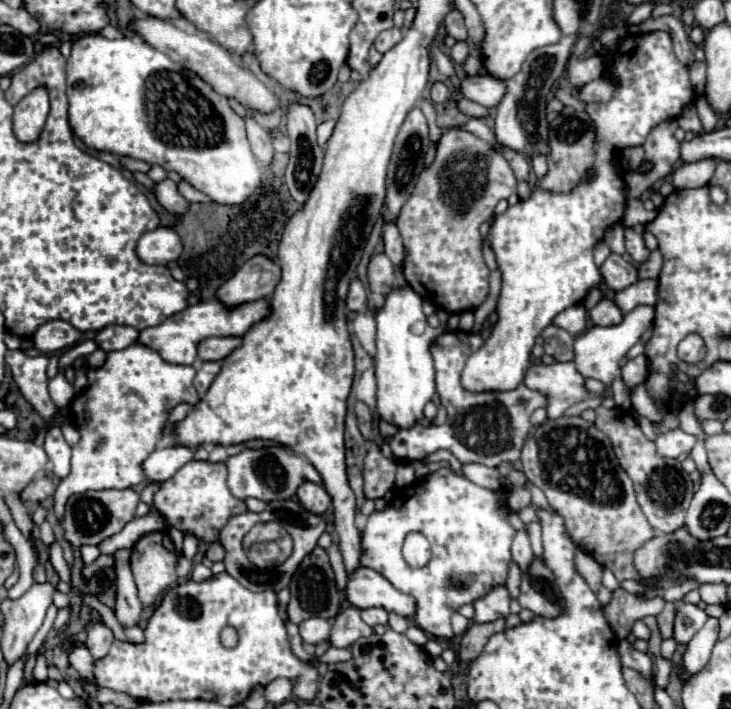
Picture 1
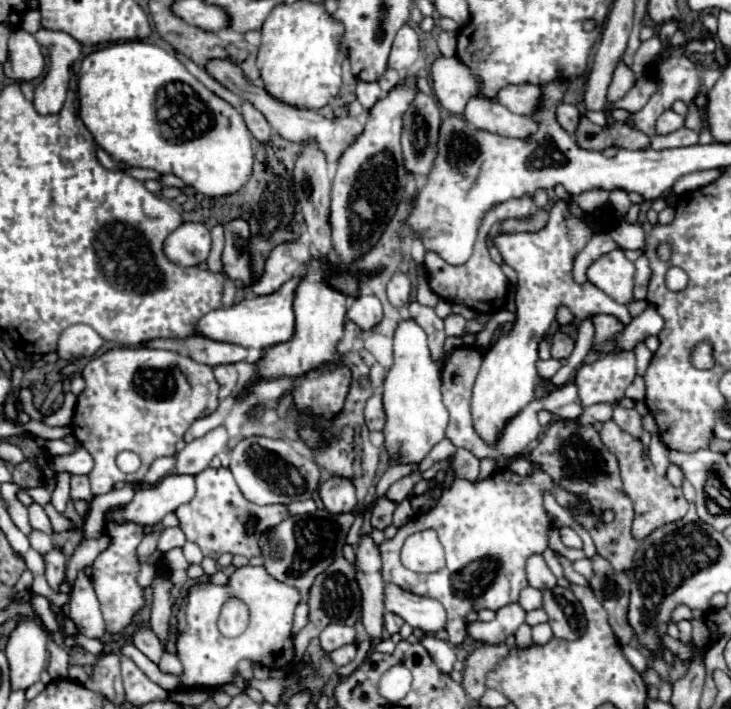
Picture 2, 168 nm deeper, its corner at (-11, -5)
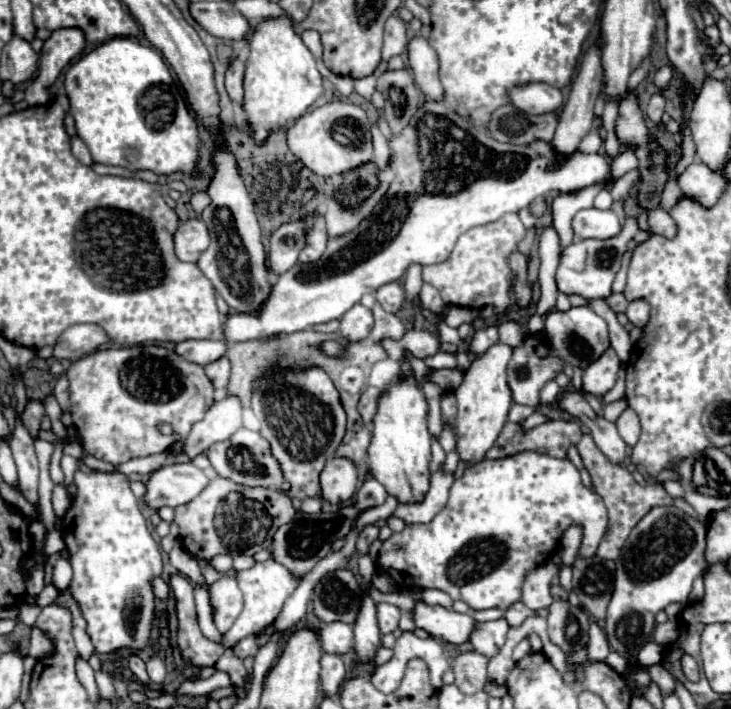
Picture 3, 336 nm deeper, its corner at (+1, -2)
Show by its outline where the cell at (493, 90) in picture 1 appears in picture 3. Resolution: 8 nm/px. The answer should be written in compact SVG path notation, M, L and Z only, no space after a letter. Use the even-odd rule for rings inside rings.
M530 83L524 87L512 87L510 99L524 113L544 115L544 113L558 111L564 101L564 95L560 89L556 89L552 85Z

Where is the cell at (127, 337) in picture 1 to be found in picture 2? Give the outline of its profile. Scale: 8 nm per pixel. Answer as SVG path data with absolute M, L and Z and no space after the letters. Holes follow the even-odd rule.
M192 336L184 340L146 340L142 346L148 348L164 348L164 350L174 350L184 356L194 358L200 364L206 366L220 366L220 364L236 364L246 360L248 350L238 346L238 344L228 344L228 342L212 342L204 336Z

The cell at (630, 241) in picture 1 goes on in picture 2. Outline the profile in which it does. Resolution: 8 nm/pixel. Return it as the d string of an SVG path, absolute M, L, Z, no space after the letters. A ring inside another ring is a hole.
M620 220L618 226L610 230L610 236L618 246L626 250L644 250L644 244L646 244L644 230L638 224L626 224L624 220Z

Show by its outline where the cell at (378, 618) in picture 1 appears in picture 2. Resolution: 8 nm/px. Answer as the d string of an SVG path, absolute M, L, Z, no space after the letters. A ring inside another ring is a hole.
M392 612L384 614L384 628L388 634L396 634L402 624L404 624L404 620L398 614L392 614Z

